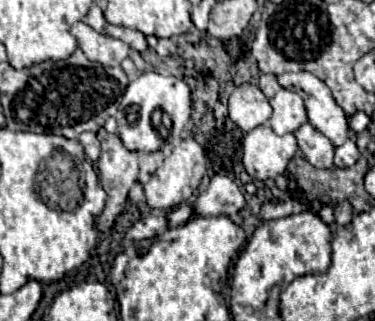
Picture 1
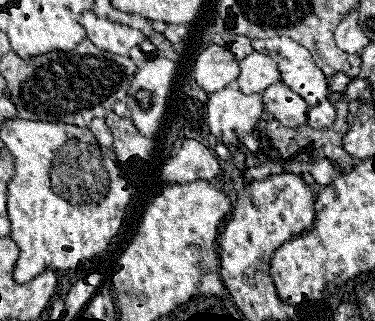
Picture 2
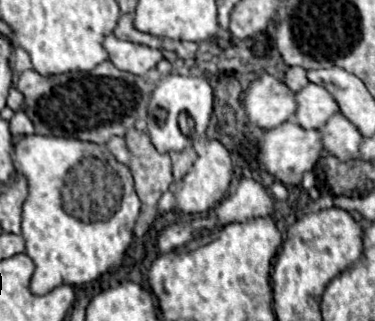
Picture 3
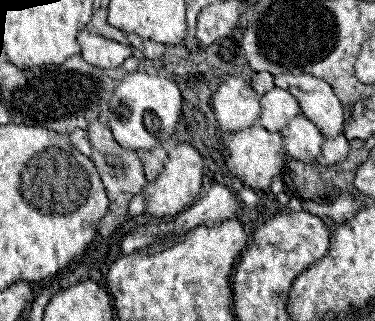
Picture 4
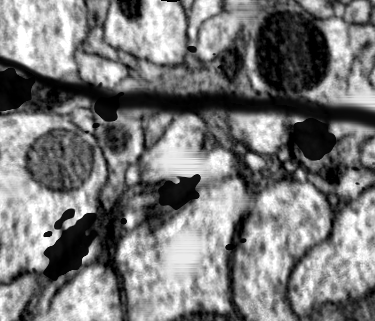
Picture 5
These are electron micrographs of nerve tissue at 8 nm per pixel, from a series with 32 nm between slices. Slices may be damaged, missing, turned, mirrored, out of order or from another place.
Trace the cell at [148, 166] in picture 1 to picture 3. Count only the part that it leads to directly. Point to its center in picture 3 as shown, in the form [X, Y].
[183, 161]

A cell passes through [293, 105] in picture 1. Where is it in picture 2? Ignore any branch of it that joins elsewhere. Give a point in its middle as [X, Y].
[259, 73]

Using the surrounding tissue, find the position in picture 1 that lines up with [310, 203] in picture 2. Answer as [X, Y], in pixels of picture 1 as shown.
[327, 240]

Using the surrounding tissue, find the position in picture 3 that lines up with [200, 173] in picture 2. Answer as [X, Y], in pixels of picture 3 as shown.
[257, 211]

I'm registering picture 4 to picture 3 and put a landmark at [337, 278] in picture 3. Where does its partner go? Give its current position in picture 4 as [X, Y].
[303, 275]

